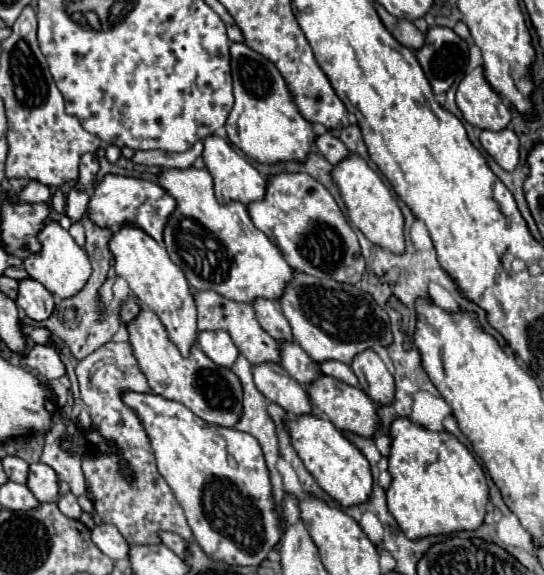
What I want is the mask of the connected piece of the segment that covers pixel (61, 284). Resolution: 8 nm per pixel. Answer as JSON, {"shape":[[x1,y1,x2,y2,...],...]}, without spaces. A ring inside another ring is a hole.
{"shape":[[46,221,46,225,38,231,38,241,42,245,40,253,32,253,22,261,28,275,46,285,46,289,50,289,50,293,54,293,60,299,78,293,78,289,82,289,82,285,86,285,90,277,90,261,84,249,76,245,76,241,66,229,60,227,58,221]]}

